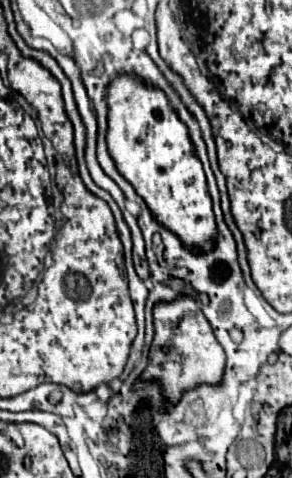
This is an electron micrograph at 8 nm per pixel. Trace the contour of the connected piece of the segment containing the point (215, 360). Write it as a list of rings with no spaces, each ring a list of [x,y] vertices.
[[[183,296],[169,304],[157,304],[153,308],[155,318],[155,338],[151,344],[149,366],[143,372],[143,380],[157,380],[163,388],[167,400],[177,402],[181,392],[193,388],[201,382],[219,384],[225,368],[225,352],[217,342],[211,324],[199,310],[197,302]]]

